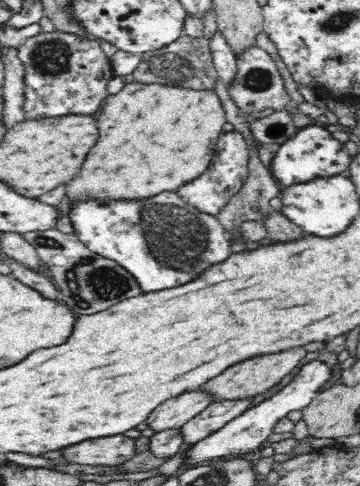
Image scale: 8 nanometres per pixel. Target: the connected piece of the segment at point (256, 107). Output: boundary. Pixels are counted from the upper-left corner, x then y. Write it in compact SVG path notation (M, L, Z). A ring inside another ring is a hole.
M254 46L254 48L248 49L248 53L241 60L237 60L237 64L238 73L228 91L231 100L242 113L260 112L266 108L274 108L280 112L284 111L286 106L294 105L292 100L290 101L290 96L286 94L284 78L278 72L278 68L268 52Z

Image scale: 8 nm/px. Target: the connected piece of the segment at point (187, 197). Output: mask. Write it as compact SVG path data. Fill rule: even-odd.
M224 131L214 148L212 162L198 178L178 188L177 193L186 204L207 215L217 216L226 203L245 185L249 177L249 154L246 138L239 131Z

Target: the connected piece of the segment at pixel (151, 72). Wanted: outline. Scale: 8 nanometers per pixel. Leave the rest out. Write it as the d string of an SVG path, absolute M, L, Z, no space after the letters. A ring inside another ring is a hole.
M182 35L178 40L160 50L141 54L140 66L132 72L136 82L152 84L158 82L163 85L174 85L183 89L198 92L215 92L218 90L218 70L214 67L214 55L211 53L209 42L204 38L194 39Z

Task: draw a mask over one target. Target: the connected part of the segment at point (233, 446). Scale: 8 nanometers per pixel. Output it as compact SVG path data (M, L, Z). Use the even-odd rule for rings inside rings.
M317 359L303 365L300 368L300 372L294 376L291 382L274 394L272 398L268 398L268 400L260 402L260 404L250 408L250 410L246 410L244 414L228 422L218 432L212 433L210 436L186 447L185 451L183 451L183 465L194 465L206 460L213 461L233 454L240 455L241 453L248 453L263 447L268 436L273 433L273 428L277 422L281 421L293 410L302 411L306 409L306 406L310 406L317 394L321 392L322 386L332 378L332 374L334 374L332 366L328 366L328 364L324 364L324 362L320 362Z

